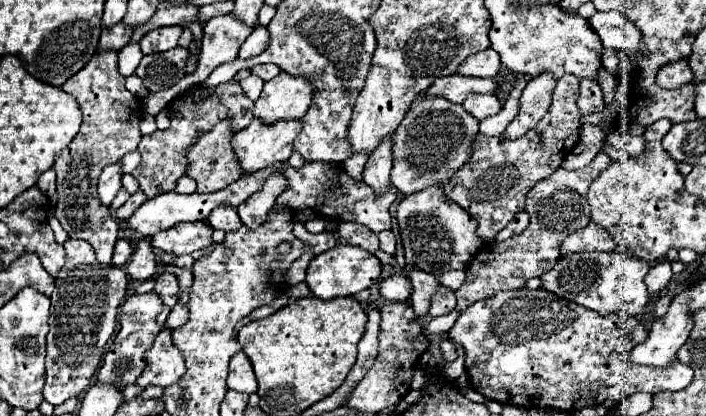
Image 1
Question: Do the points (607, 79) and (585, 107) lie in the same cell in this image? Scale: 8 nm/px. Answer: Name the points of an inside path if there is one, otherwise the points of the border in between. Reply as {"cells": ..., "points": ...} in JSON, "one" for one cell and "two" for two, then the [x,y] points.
{"cells":"two","points":[[598,81],[598,84],[600,85],[600,88],[603,92],[603,99],[605,105],[607,107]]}

